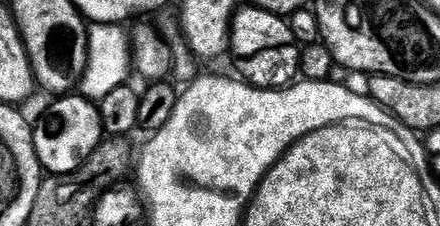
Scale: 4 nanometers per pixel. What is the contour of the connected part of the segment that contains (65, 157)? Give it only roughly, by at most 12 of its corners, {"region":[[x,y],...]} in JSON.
{"region":[[61,95],[31,126],[42,170],[72,175],[103,138],[96,104]]}

